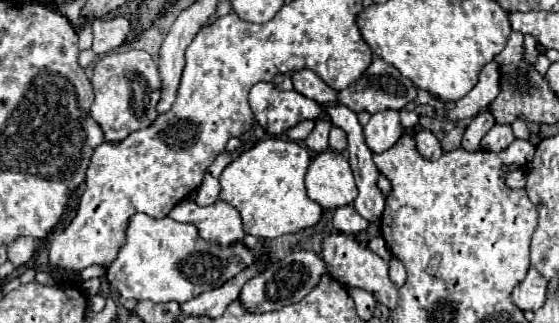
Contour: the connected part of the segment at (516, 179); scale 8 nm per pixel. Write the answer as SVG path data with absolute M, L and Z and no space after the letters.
M515 169L515 171L511 171L509 175L507 175L507 185L511 187L511 189L521 189L521 187L525 187L525 179L527 179L527 175L525 175L525 169Z

